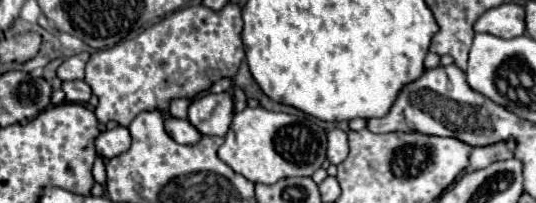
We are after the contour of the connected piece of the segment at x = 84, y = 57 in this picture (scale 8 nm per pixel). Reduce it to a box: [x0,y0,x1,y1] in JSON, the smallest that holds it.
[57,53,89,81]

